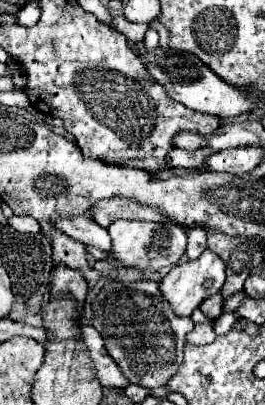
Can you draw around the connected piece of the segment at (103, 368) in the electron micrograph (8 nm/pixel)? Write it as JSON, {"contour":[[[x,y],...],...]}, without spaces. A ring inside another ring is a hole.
{"contour":[[[81,325],[79,333],[81,333],[81,341],[85,343],[89,351],[89,361],[93,365],[93,373],[99,385],[101,387],[127,387],[129,381],[123,377],[117,363],[107,355],[101,335],[89,325]]]}

